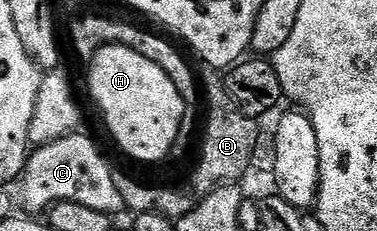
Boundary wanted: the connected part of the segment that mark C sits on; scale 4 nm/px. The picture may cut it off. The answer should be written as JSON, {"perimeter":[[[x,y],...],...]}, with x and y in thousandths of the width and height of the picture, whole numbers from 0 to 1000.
{"perimeter":[[[202,567],[186,593],[164,593],[151,610],[135,610],[127,628],[103,628],[80,667],[72,693],[72,727],[56,753],[61,784],[61,853],[72,866],[72,887],[82,905],[133,909],[149,887],[164,887],[170,870],[215,879],[215,896],[247,896],[247,913],[268,913],[313,931],[329,918],[332,892],[321,861],[321,827],[310,827],[310,792],[300,792],[305,732],[300,714],[273,684],[273,662],[231,593],[218,593],[218,571]]]}

